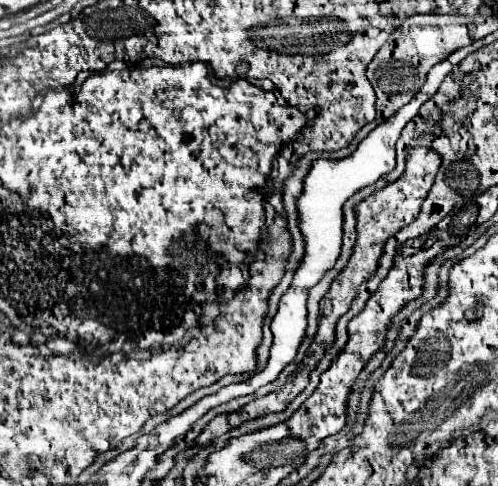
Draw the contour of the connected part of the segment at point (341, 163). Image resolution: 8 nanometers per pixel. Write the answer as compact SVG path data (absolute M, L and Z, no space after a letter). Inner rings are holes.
M473 42L461 50L455 50L447 60L439 62L429 74L427 74L427 82L425 86L415 94L413 102L409 102L407 106L403 106L399 112L395 112L383 126L379 126L377 130L373 130L361 144L359 148L341 160L315 160L311 170L313 174L317 174L317 226L313 226L313 242L325 242L325 244L333 244L333 262L337 262L339 254L341 254L341 244L343 244L343 204L357 194L361 188L375 184L379 178L385 178L393 168L395 168L395 144L399 140L401 130L405 128L405 124L419 112L421 104L425 104L439 88L439 84L443 82L443 78L451 72L453 66L457 66L467 54L475 52L481 46L481 42Z

